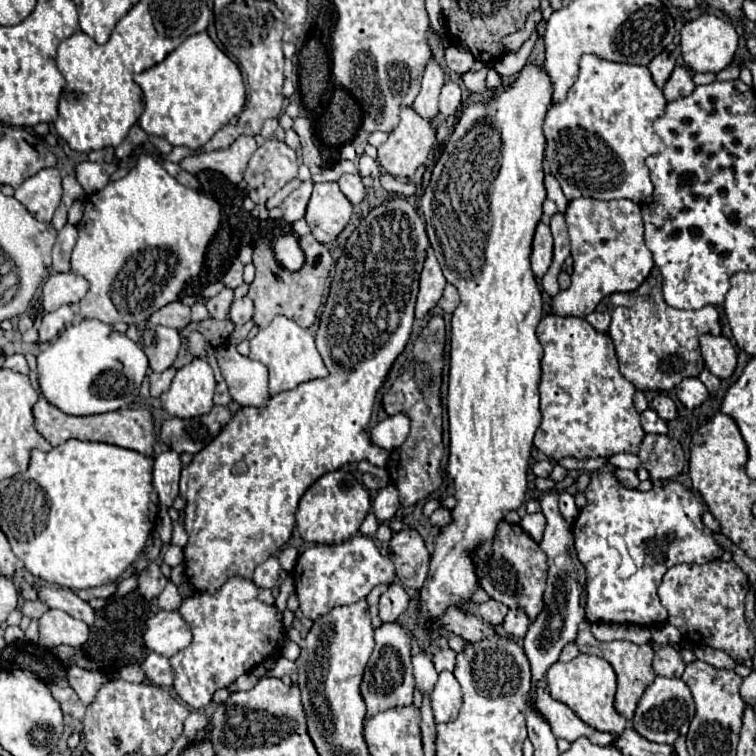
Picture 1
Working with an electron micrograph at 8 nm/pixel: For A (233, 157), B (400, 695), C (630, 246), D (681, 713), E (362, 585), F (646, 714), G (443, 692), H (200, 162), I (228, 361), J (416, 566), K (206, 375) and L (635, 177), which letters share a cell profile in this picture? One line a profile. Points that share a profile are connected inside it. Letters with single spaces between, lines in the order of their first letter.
A H
B
C
D F
E
G
I
J
K
L

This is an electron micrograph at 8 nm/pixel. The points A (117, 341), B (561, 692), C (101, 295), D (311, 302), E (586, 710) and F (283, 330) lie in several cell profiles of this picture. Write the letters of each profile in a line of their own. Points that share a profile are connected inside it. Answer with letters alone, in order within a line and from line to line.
A
B E
C
D
F

